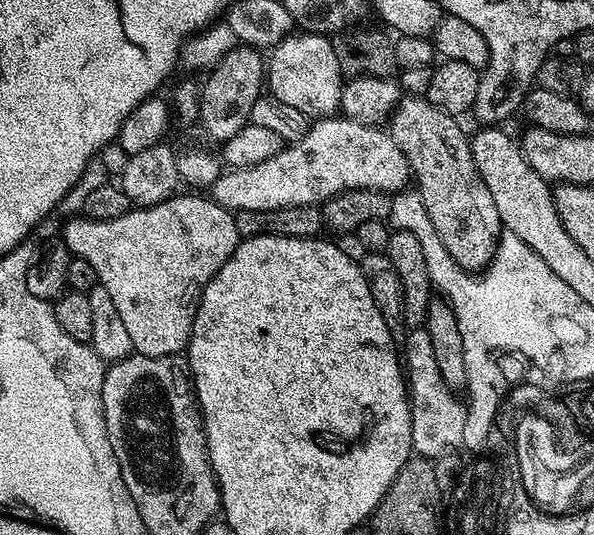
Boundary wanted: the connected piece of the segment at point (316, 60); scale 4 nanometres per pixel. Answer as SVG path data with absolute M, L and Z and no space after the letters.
M295 32L286 36L269 54L266 67L268 93L300 110L311 120L325 119L341 107L345 76L326 36Z

